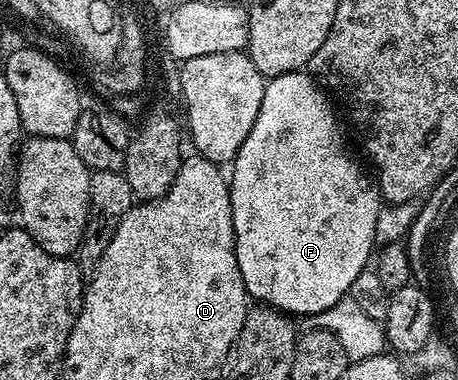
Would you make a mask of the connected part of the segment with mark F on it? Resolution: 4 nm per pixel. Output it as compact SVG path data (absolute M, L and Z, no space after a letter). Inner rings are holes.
M301 70L273 76L264 85L264 97L258 118L235 160L230 165L230 191L232 193L232 225L236 235L236 257L238 270L242 274L242 282L246 286L249 297L261 305L277 308L279 312L301 318L308 315L318 315L320 311L334 306L339 300L348 296L350 286L364 268L369 267L374 256L374 222L378 222L378 214L382 207L382 197L379 187L360 169L360 164L348 153L348 144L340 137L340 124L323 96L321 85L307 71Z

